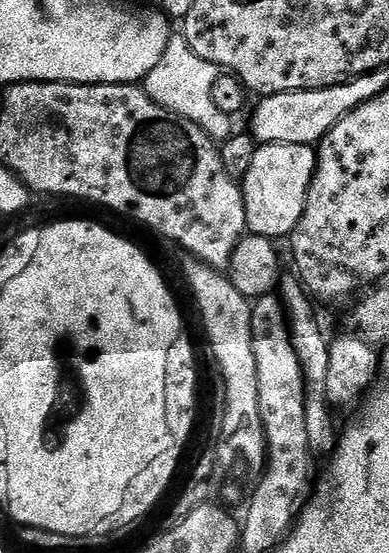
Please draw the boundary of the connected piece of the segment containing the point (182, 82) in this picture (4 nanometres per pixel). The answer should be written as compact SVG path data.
M182 34L172 35L166 45L165 54L153 71L143 81L147 95L167 111L173 112L188 122L197 123L213 142L221 144L229 139L234 131L230 115L221 113L213 103L213 84L219 78L220 70L197 56Z

